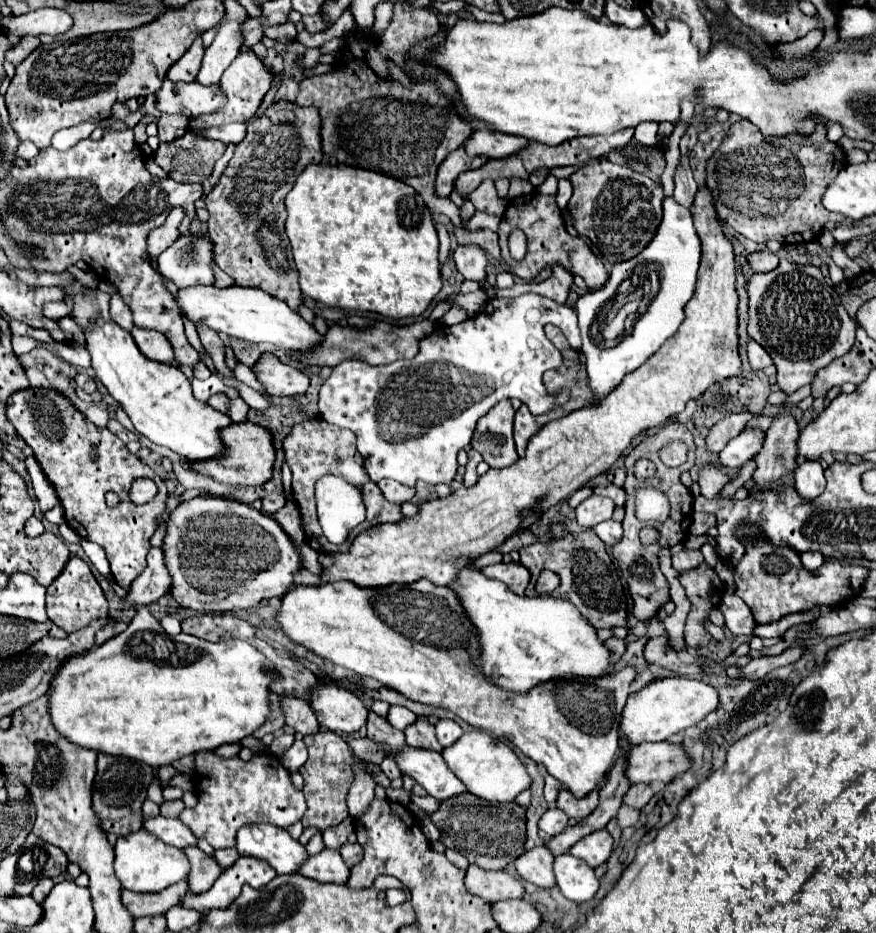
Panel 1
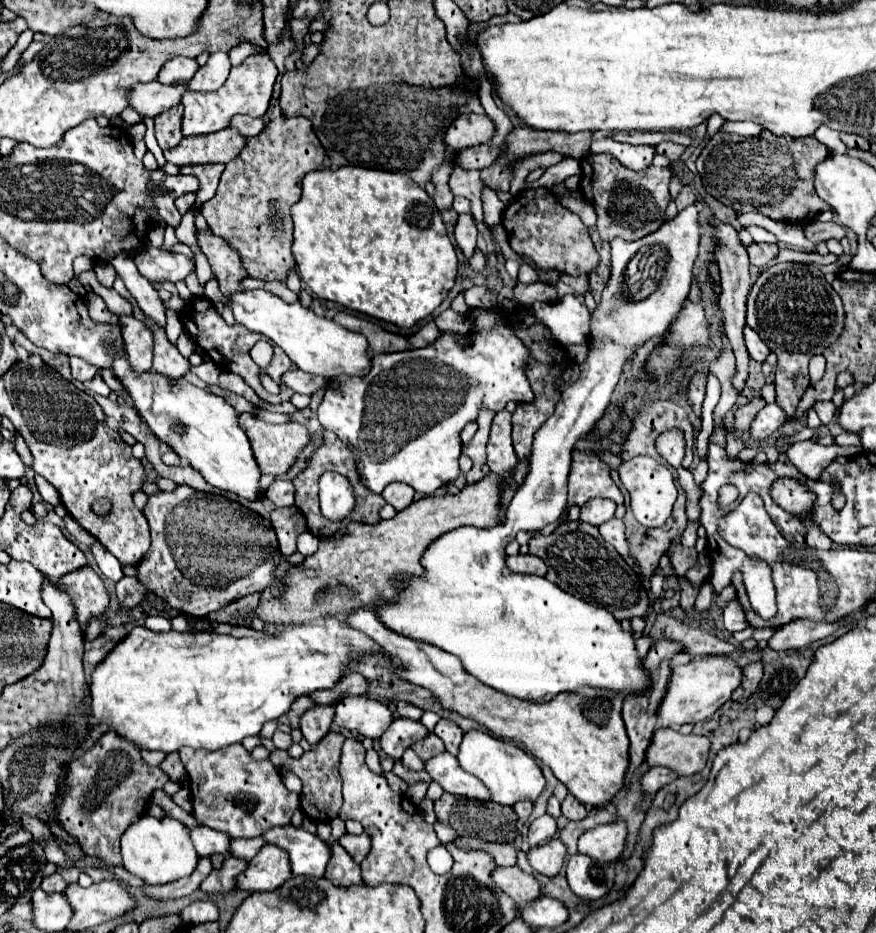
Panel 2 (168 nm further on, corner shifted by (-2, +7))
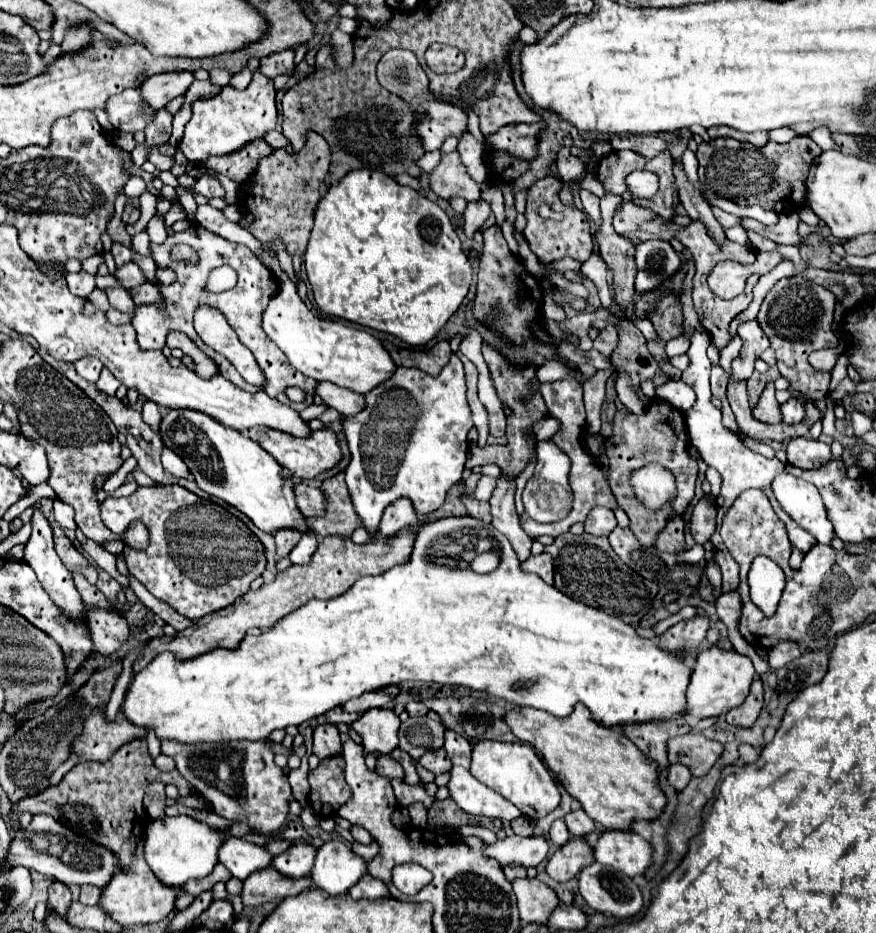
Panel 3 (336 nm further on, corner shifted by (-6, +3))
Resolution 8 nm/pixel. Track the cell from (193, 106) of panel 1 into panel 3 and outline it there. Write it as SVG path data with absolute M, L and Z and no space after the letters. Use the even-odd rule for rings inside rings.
M128 88L116 96L110 96L104 110L116 130L130 134L144 130L154 120L154 112L144 112L138 88Z

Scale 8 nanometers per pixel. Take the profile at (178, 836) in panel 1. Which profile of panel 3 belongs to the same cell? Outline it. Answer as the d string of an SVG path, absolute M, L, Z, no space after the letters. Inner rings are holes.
M228 838L220 848L220 864L224 864L232 876L246 880L252 872L272 866L272 854L242 838Z

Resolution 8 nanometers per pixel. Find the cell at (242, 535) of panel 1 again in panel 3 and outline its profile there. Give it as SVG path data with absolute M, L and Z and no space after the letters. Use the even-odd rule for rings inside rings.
M178 484L138 486L138 490L126 498L106 498L100 512L104 524L114 534L126 532L132 522L142 522L148 528L150 540L146 550L124 548L128 570L150 594L190 620L230 606L248 592L252 580L264 570L266 560L260 540L228 510Z

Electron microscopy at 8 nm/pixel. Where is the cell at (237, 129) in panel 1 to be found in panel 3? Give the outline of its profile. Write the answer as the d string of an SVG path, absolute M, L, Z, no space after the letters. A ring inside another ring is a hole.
M276 130L268 132L268 134L264 136L264 140L266 140L272 148L288 148L288 146L290 146L288 138L286 138L282 132L276 132Z

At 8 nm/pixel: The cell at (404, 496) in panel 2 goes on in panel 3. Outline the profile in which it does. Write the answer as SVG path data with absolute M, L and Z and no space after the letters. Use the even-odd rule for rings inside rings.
M400 498L384 510L384 516L380 522L380 536L388 540L406 528L416 528L416 524L418 524L418 516L412 510L410 500Z

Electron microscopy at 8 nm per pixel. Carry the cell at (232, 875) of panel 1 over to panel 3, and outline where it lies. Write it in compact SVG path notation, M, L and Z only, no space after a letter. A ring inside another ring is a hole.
M298 842L290 846L284 854L276 856L272 862L272 868L276 868L280 874L288 878L302 878L308 874L308 868L312 868L314 856L316 856L314 844Z

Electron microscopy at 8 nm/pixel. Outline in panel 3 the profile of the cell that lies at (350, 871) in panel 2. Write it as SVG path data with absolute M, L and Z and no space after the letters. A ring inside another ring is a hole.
M366 874L356 886L352 886L352 888L348 890L348 894L350 894L354 900L360 900L360 898L376 900L376 898L388 898L388 896L390 896L388 888L386 888L380 880L372 878L370 874Z

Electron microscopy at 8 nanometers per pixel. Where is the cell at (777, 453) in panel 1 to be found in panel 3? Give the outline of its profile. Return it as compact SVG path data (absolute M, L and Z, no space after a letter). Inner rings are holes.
M800 276L782 278L764 298L758 322L766 336L770 338L770 346L776 352L776 366L780 374L792 382L792 396L798 398L824 398L830 384L830 372L814 370L808 362L810 352L822 350L822 348L836 348L838 336L834 332L834 308L836 300L834 294L814 282L808 282Z

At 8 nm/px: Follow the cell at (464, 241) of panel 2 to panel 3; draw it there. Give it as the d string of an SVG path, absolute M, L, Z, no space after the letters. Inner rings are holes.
M476 200L476 202L468 202L466 212L464 212L464 232L468 238L474 236L474 232L486 222L486 218L490 216L490 204L484 200Z

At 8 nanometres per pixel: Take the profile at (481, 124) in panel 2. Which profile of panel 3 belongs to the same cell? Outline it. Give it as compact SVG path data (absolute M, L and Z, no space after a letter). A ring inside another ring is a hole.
M390 50L386 52L386 56L380 60L378 64L378 82L392 94L400 96L404 102L408 102L408 106L418 112L418 118L416 118L416 136L420 136L420 144L424 144L424 152L432 152L432 150L440 150L440 146L444 144L446 136L454 134L454 136L462 136L462 132L466 130L466 114L444 102L444 100L438 100L430 86L428 86L428 78L422 70L422 66L418 64L416 56L410 52L410 50Z

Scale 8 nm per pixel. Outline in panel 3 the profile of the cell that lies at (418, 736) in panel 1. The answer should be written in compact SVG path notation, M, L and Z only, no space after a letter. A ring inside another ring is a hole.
M444 748L426 752L418 762L420 762L426 770L430 770L430 772L434 772L434 774L444 774L444 772L448 772L448 770L452 768L452 762L448 760Z

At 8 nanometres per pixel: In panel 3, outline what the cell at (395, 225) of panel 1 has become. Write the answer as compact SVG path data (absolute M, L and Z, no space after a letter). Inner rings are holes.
M356 170L356 172L350 172L348 176L344 176L336 186L330 186L330 190L318 202L318 208L314 212L314 228L310 232L310 240L308 240L308 248L306 248L304 256L306 256L306 274L308 274L308 280L310 280L312 292L314 292L314 300L320 306L322 312L326 312L330 316L344 318L344 320L354 322L354 324L368 326L368 328L378 330L378 332L386 332L390 336L400 338L402 342L406 342L410 346L424 346L424 344L428 344L442 330L442 326L448 322L448 318L458 310L458 306L462 304L462 300L468 294L468 288L472 284L472 266L470 266L470 260L462 252L460 238L454 232L454 228L452 228L450 218L446 216L446 212L438 204L434 204L432 200L428 200L426 196L420 196L416 190L412 190L408 186L396 184L390 176L384 176L384 172ZM412 200L418 200L418 210L416 212L410 208Z

